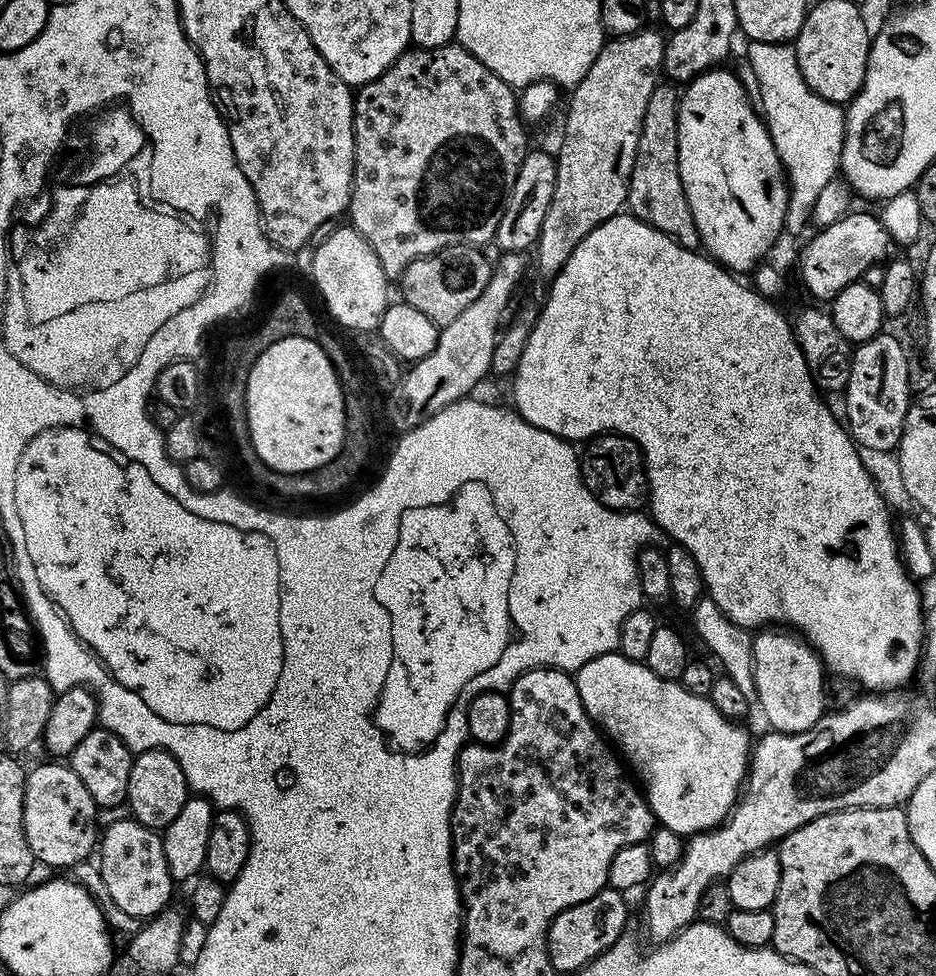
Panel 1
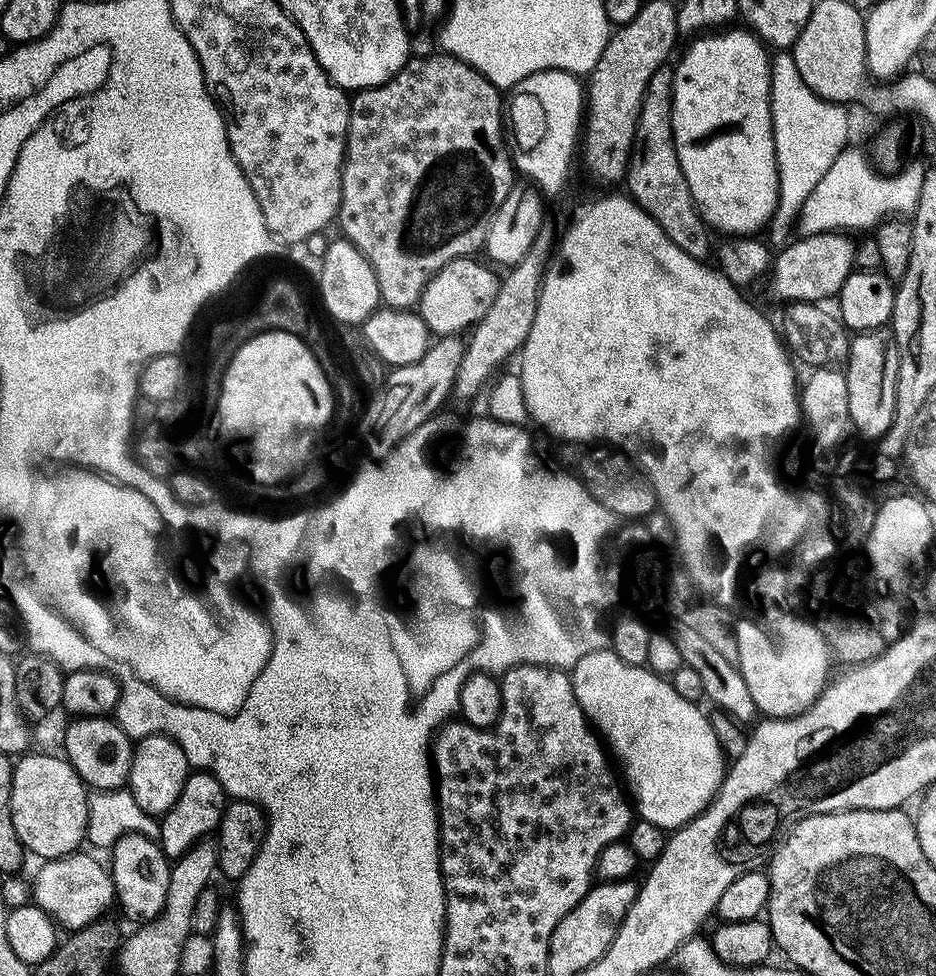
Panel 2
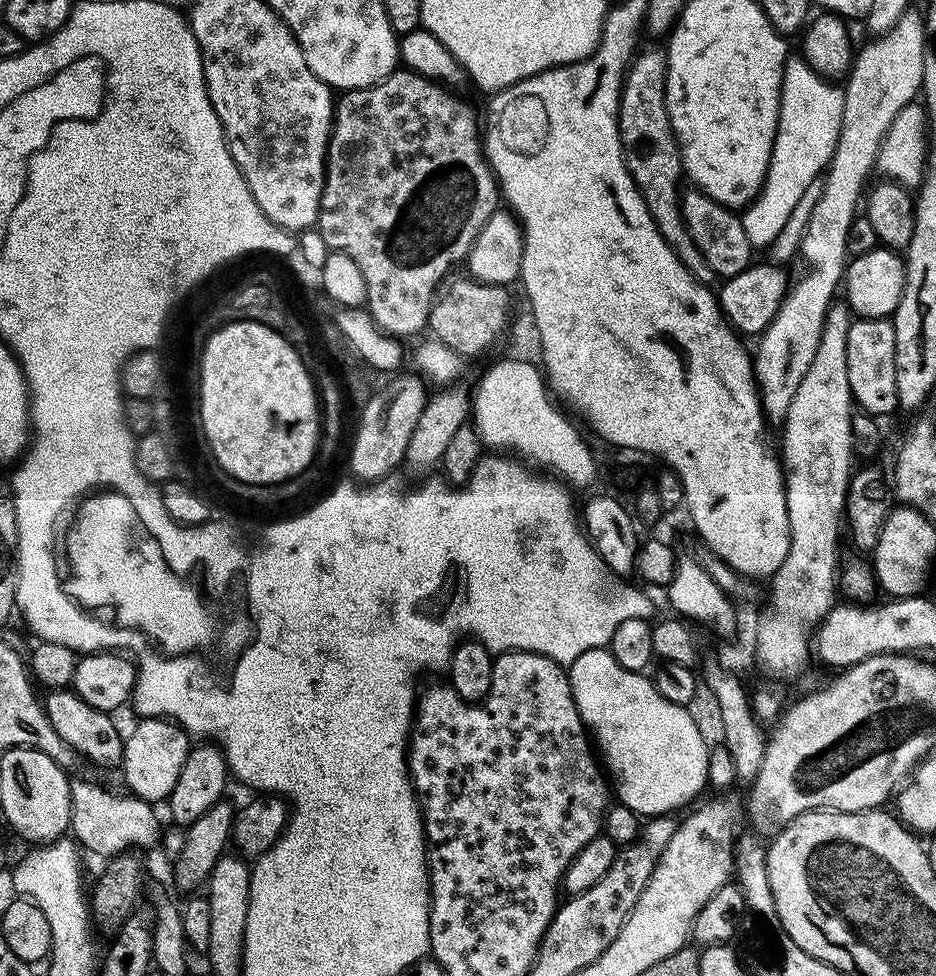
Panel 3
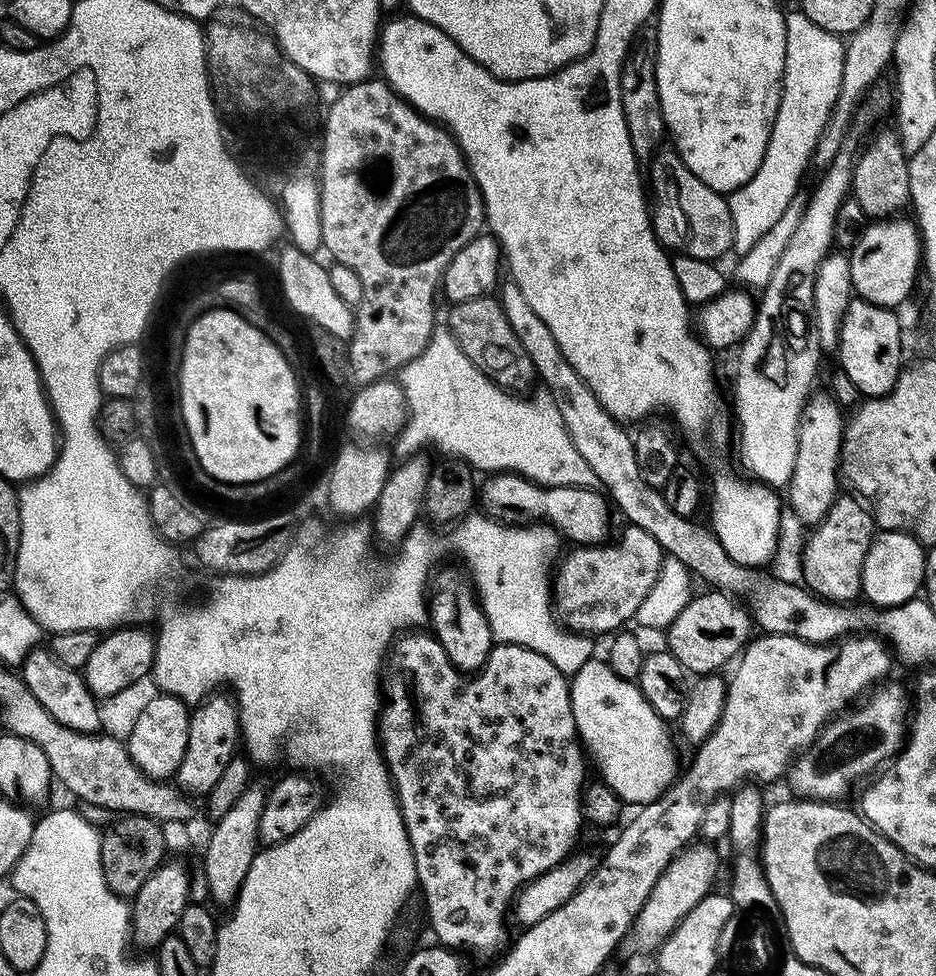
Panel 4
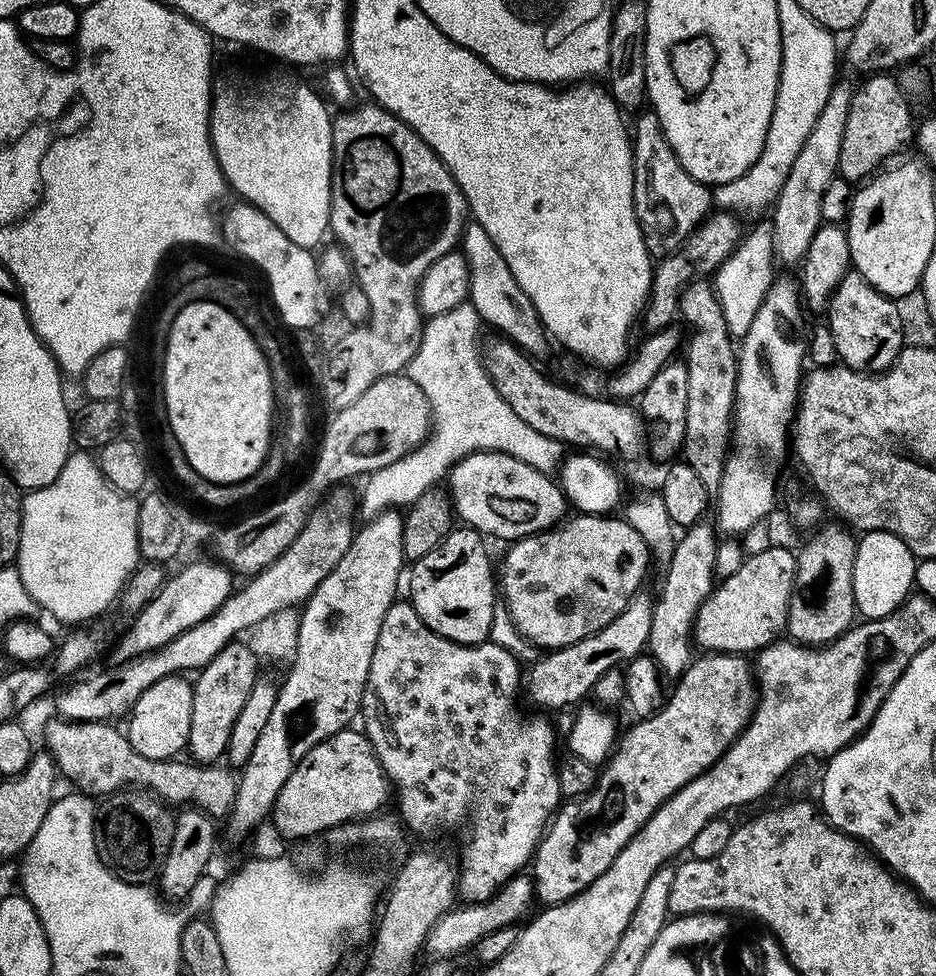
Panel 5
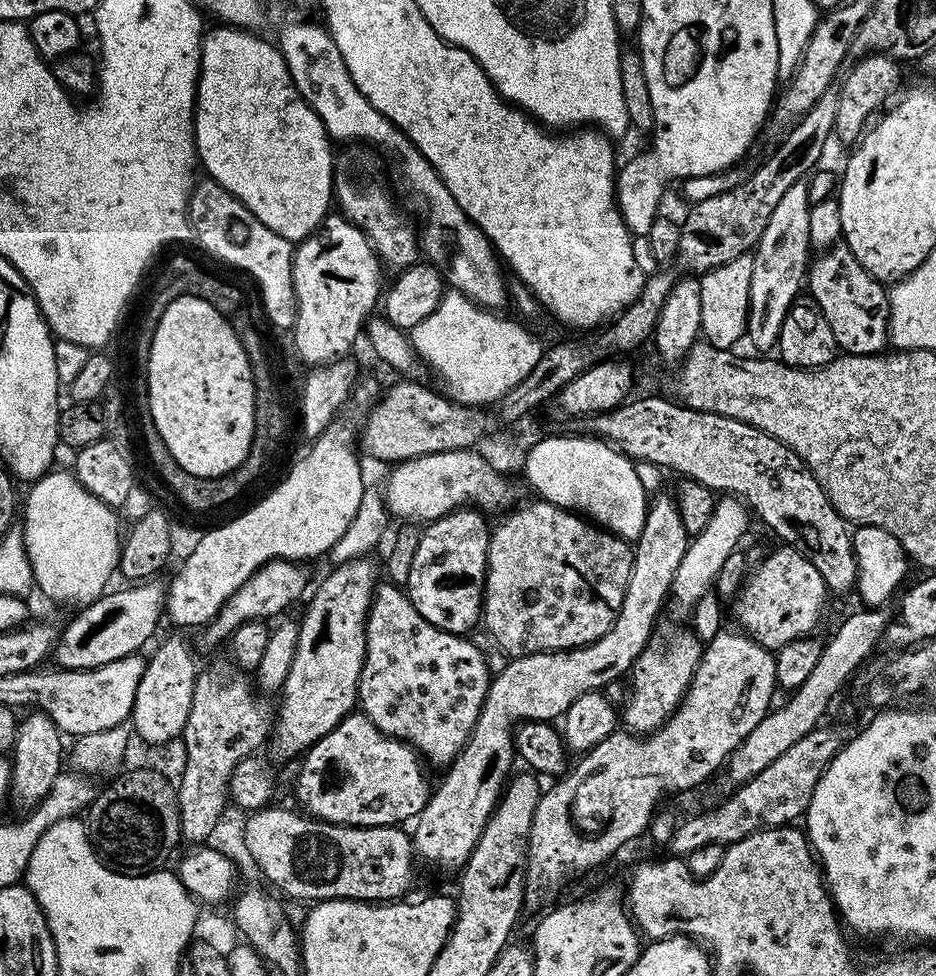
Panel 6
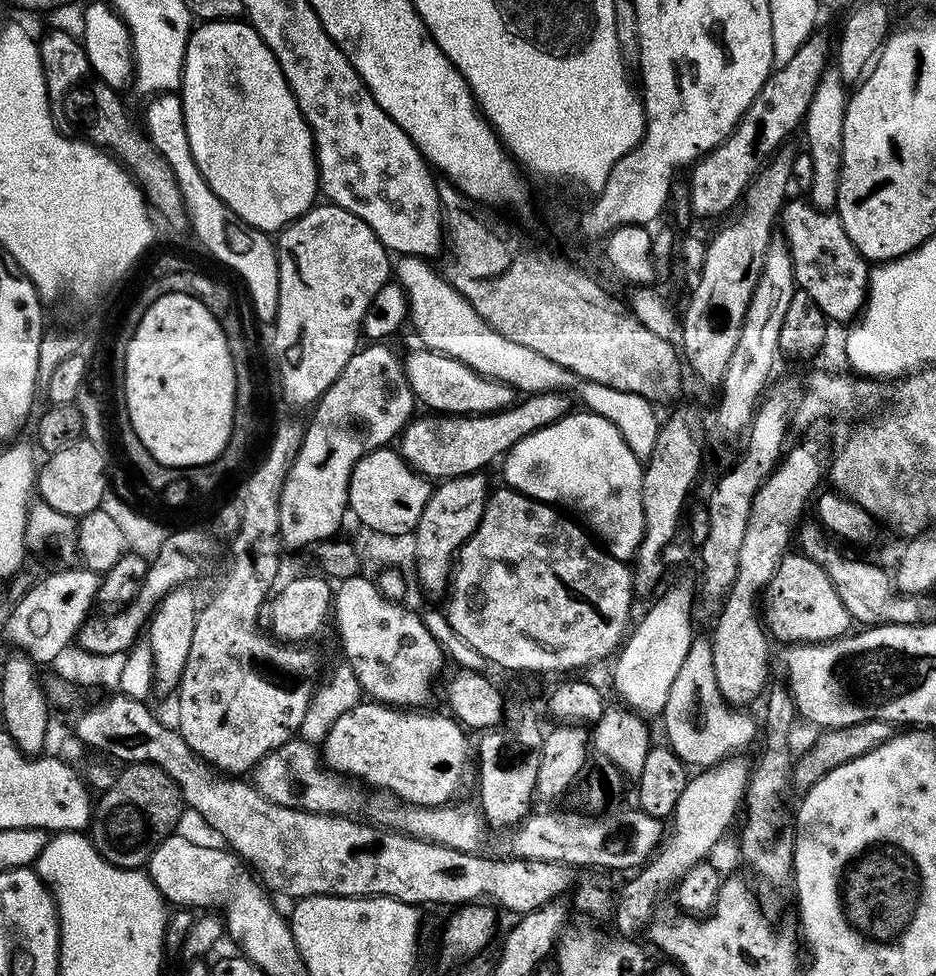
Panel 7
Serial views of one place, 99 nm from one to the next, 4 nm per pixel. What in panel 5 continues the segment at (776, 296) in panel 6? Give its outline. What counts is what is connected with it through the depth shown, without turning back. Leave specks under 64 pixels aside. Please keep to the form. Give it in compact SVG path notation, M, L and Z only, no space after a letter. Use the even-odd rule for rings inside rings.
M843 82L833 84L830 98L826 98L826 106L822 106L822 114L818 114L814 130L810 130L810 138L806 138L802 150L798 150L798 158L794 158L794 166L790 166L790 174L771 209L773 250L775 259L781 265L799 265L810 246L810 238L814 238L820 229L823 221L822 198L840 170L838 153L842 151L842 134L846 134L846 118L850 114L853 95L853 85Z

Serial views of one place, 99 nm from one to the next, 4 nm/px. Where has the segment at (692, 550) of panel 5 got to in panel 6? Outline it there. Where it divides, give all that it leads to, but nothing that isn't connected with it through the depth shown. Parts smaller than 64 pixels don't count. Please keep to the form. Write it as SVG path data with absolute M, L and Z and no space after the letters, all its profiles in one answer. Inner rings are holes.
M660 626L647 642L646 648L632 664L630 678L630 702L622 712L623 725L637 735L655 732L675 712L700 664L703 643L687 627Z

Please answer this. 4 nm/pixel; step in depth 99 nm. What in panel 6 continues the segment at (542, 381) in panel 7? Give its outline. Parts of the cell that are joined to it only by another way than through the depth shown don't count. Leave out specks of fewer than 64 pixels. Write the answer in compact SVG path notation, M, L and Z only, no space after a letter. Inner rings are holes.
M455 290L445 291L440 304L432 314L416 328L411 329L410 339L417 357L432 367L432 372L444 383L443 391L448 399L457 404L473 406L491 406L507 394L511 385L522 382L534 366L538 366L538 358L542 351L542 343L528 328L523 328L516 320L507 320L495 311L480 307L470 298Z

